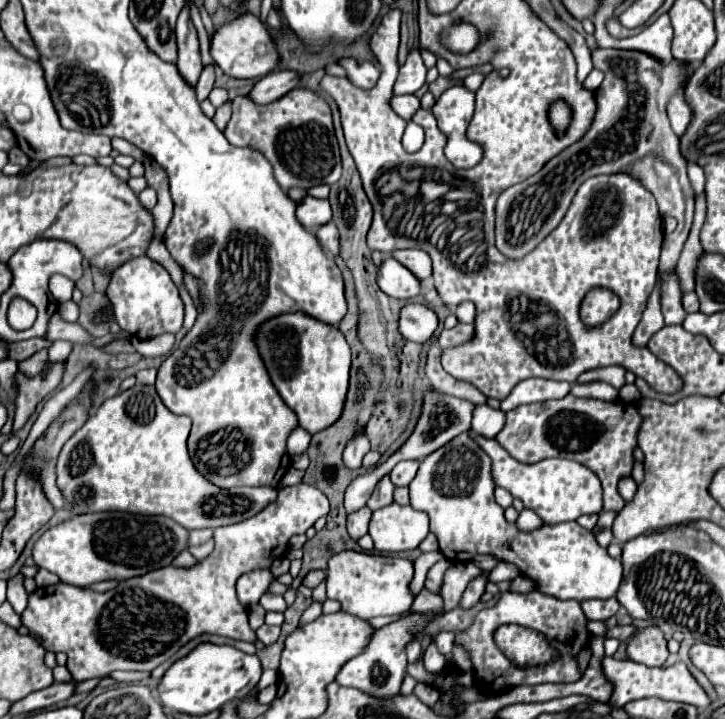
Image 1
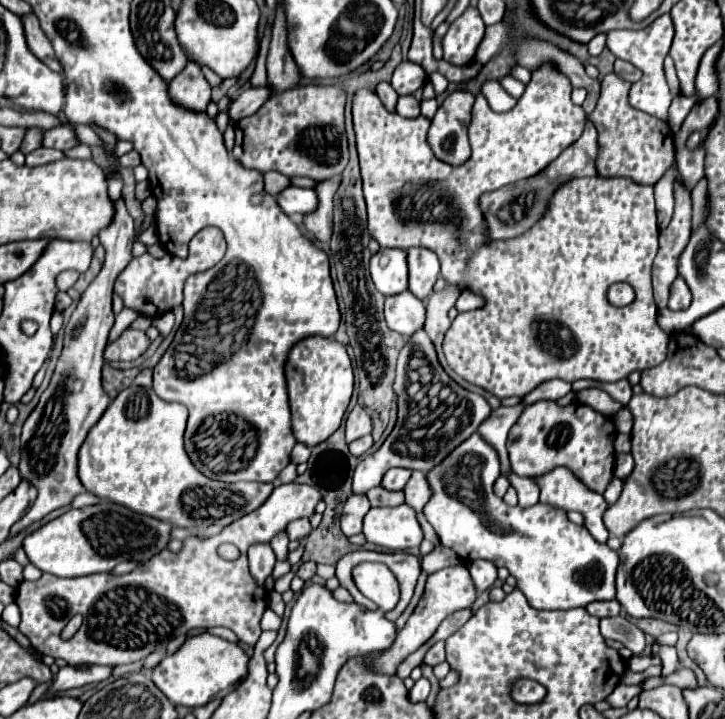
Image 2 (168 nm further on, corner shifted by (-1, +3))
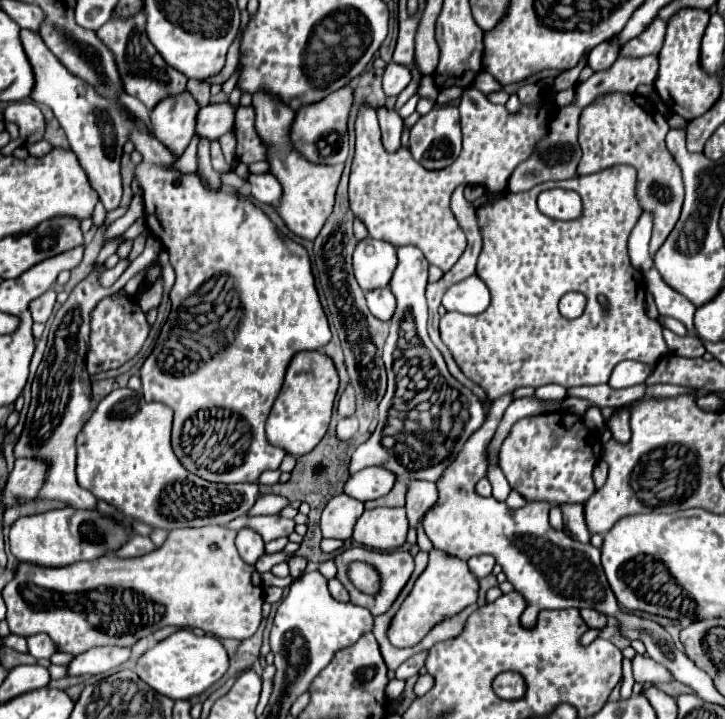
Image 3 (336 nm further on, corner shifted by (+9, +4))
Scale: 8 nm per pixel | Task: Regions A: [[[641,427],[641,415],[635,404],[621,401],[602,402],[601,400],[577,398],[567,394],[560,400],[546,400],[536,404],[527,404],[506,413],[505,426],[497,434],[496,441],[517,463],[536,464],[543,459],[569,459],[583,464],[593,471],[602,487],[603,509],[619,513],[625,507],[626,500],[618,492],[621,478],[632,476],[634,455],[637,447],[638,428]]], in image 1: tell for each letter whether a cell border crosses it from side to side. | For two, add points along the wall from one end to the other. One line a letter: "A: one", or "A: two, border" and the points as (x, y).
A: one

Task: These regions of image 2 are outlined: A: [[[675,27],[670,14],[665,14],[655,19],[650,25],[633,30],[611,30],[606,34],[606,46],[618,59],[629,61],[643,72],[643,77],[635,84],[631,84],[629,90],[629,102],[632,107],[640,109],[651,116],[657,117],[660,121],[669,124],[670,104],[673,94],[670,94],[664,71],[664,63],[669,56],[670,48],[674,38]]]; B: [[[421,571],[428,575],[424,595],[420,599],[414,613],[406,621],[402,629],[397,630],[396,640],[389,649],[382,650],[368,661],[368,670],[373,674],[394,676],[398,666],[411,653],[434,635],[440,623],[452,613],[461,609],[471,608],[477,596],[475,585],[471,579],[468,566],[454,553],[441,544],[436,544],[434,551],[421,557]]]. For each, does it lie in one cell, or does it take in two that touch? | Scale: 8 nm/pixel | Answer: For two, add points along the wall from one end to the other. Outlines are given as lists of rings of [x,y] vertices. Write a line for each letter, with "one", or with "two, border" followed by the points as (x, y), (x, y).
A: one
B: two, border (461, 562), (435, 570), (428, 576)

